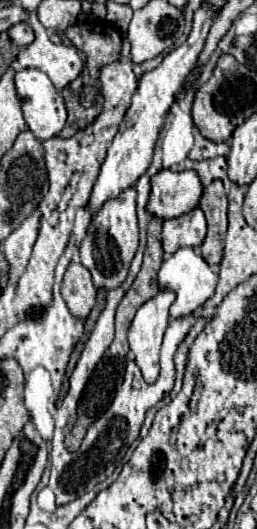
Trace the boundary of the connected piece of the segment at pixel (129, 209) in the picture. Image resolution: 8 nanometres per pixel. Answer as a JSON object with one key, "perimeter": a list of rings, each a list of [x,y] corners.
{"perimeter":[[[136,188],[120,192],[116,198],[104,202],[104,206],[94,214],[86,236],[80,242],[80,260],[90,270],[96,288],[118,288],[130,268],[134,252],[138,248],[138,220],[136,220]]]}

